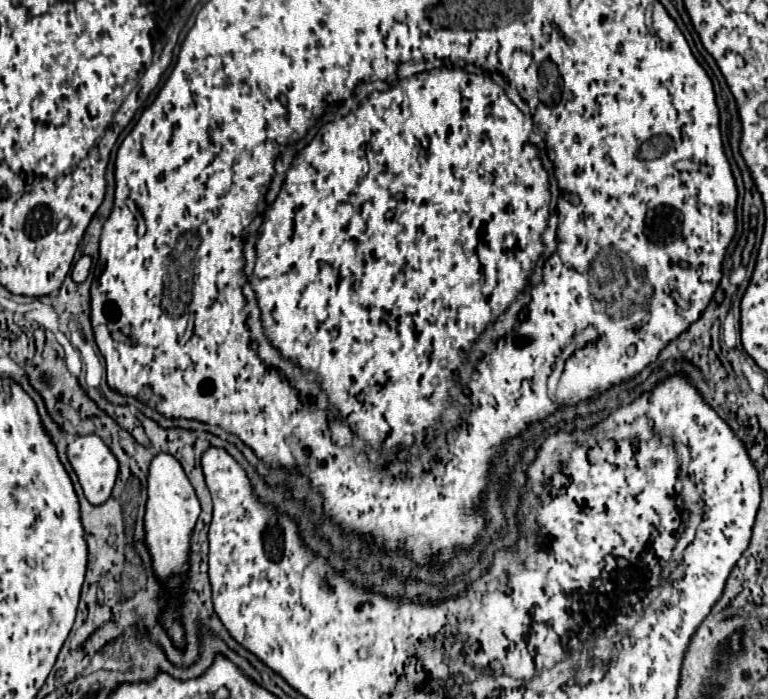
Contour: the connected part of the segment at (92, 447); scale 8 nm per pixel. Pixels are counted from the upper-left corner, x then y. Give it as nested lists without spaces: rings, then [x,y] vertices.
[[[96,434],[76,436],[68,444],[68,460],[88,502],[94,506],[104,504],[112,494],[118,476],[118,460],[104,440]]]

